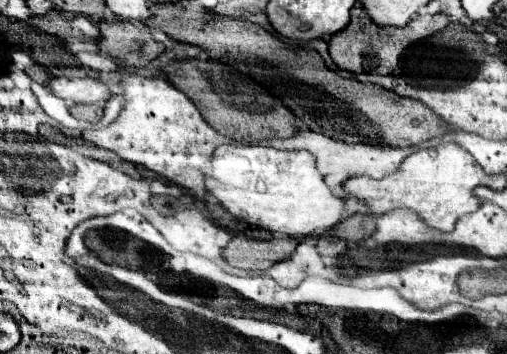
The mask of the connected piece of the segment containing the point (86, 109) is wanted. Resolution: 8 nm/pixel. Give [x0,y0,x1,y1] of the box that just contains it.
[69,104,103,122]

